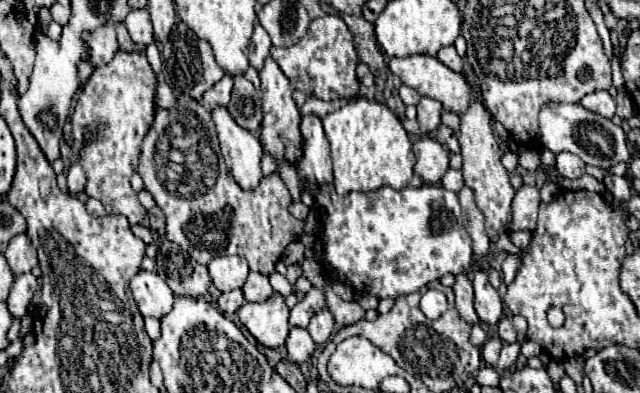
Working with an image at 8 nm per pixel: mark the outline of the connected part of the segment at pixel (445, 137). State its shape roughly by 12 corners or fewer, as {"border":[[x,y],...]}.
{"border":[[440,125],[438,141],[450,153],[460,153],[456,133]]}

